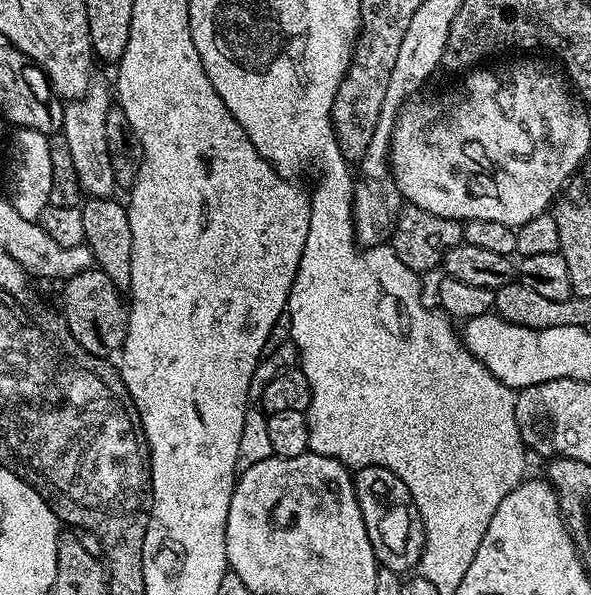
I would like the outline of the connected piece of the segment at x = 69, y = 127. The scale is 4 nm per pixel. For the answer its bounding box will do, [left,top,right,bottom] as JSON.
[63,80,115,198]

